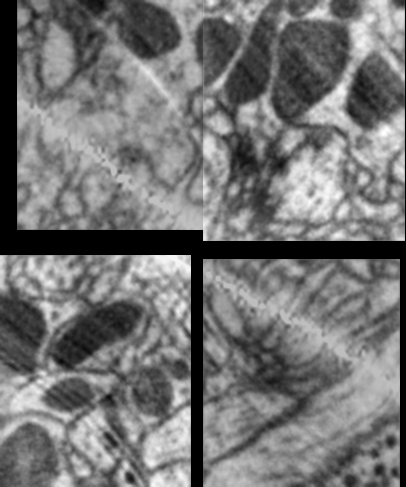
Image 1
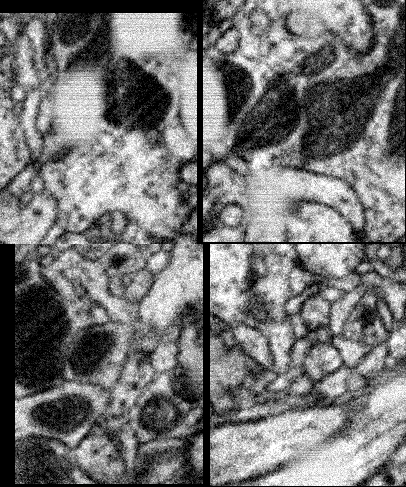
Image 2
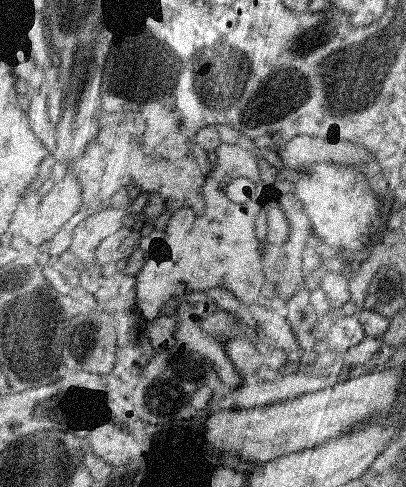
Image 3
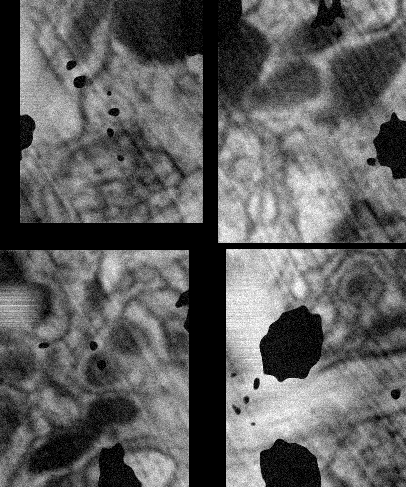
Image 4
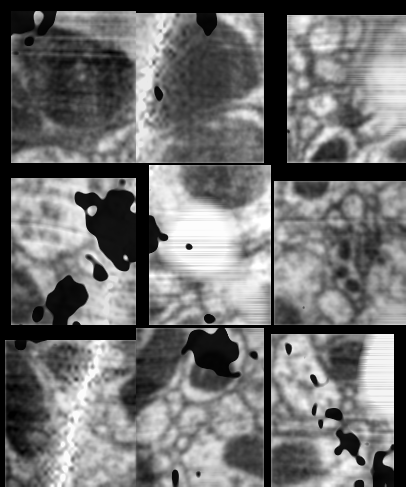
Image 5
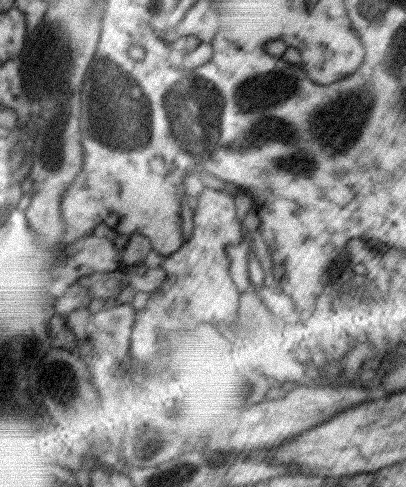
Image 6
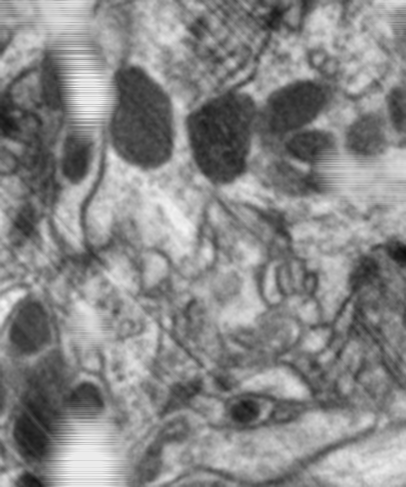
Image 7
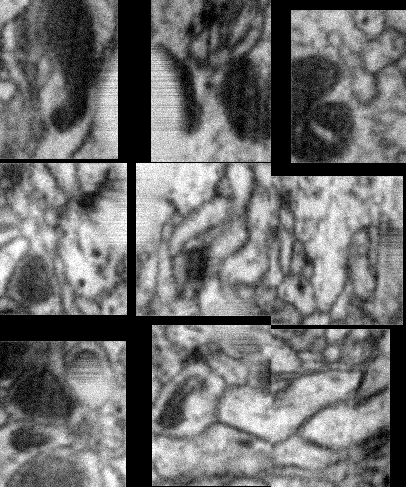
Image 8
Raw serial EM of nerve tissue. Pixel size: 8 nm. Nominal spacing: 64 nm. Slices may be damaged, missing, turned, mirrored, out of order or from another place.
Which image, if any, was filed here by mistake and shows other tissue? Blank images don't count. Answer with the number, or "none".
5

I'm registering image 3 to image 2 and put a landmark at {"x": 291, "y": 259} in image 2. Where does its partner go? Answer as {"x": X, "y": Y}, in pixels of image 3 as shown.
{"x": 305, "y": 231}

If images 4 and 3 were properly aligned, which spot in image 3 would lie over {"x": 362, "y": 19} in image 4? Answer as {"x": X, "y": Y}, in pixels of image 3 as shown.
{"x": 350, "y": 18}

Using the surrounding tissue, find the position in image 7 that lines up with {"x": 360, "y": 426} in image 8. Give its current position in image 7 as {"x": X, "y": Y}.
{"x": 376, "y": 471}

